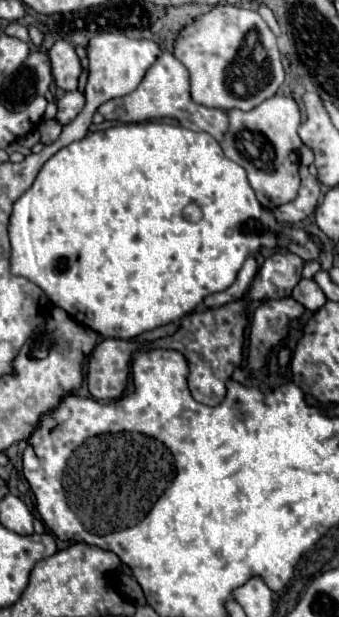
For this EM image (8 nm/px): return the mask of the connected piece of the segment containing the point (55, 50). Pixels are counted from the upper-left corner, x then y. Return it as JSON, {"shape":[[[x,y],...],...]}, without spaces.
{"shape":[[[60,39],[50,47],[48,59],[50,59],[54,83],[64,91],[76,91],[82,67],[74,47],[68,41]]]}

